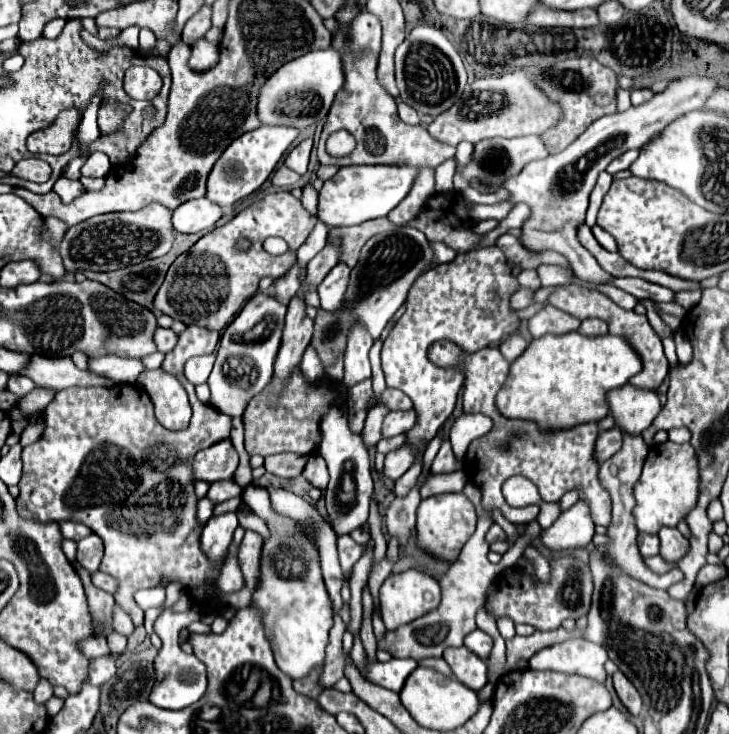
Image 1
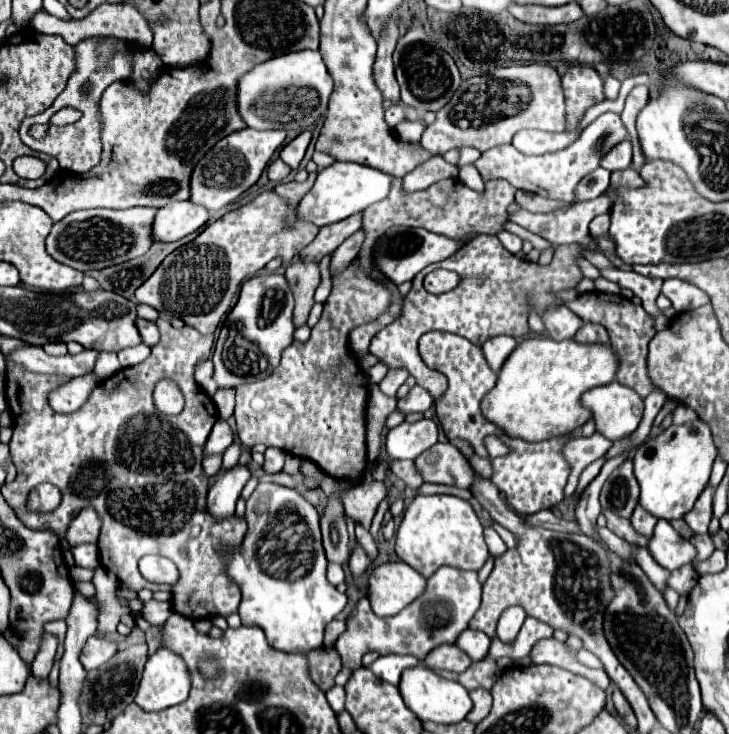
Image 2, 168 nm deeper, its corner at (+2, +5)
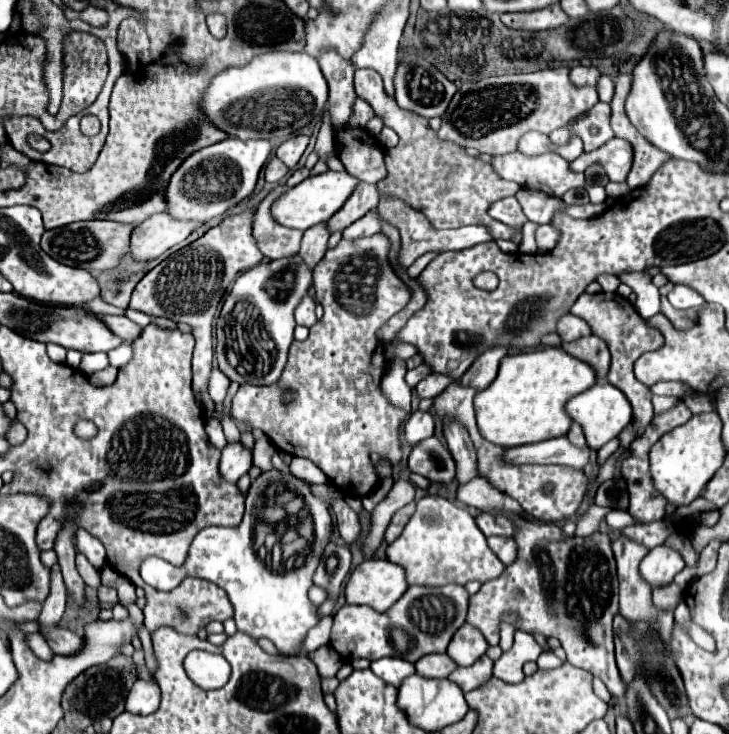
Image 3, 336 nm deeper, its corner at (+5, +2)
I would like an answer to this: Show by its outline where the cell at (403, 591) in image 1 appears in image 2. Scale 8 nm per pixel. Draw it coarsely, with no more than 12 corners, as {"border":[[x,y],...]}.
{"border":[[405,562],[369,576],[377,616],[395,616],[425,592],[427,580]]}

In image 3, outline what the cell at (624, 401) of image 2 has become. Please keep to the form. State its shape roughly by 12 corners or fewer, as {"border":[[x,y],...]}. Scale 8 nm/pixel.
{"border":[[608,381],[566,403],[590,449],[632,419],[628,399]]}

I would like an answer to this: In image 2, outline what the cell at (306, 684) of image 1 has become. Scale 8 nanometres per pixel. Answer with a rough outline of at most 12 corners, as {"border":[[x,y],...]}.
{"border":[[333,648],[307,654],[311,680],[327,692],[341,670]]}

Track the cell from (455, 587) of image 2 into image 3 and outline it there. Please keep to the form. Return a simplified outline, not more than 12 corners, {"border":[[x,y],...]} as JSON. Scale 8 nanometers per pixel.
{"border":[[460,585],[408,587],[384,613],[344,605],[344,661],[446,653],[464,625]]}

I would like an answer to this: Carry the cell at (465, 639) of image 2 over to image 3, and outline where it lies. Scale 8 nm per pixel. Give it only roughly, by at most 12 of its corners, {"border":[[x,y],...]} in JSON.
{"border":[[464,623],[448,645],[458,667],[470,667],[488,649],[486,639]]}

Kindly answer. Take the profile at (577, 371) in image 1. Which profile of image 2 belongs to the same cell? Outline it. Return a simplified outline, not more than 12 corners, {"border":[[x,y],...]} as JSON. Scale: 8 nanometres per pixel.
{"border":[[525,338],[481,402],[513,438],[567,436],[613,382],[611,344]]}

